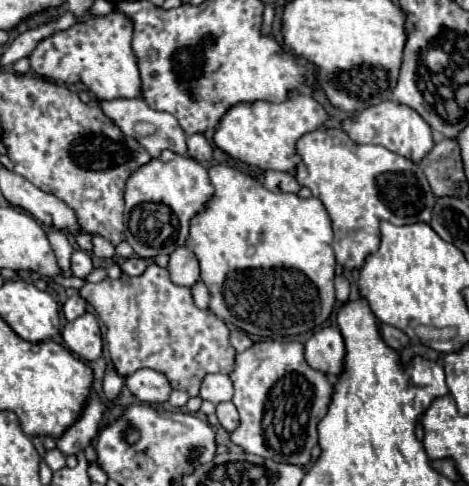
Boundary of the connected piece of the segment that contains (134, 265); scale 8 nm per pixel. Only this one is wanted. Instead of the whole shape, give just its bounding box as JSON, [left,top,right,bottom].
[122,256,148,276]

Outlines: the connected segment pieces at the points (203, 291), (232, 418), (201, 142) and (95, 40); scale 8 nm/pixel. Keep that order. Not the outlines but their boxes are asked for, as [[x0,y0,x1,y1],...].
[[192,282,210,308],[216,402,240,432],[188,134,212,164],[28,10,140,100]]

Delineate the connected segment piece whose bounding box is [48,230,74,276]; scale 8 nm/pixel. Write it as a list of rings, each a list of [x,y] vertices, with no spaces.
[[[50,230],[50,232],[48,232],[48,240],[50,240],[50,244],[52,244],[52,250],[54,250],[54,254],[56,254],[56,260],[58,260],[58,266],[60,266],[60,270],[62,270],[62,274],[64,274],[64,276],[72,276],[70,266],[74,248],[72,244],[70,244],[68,236],[66,236],[64,232],[60,232],[60,230]]]

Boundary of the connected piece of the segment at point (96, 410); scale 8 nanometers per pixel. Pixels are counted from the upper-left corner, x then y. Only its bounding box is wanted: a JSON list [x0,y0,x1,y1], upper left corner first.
[56,398,104,456]

